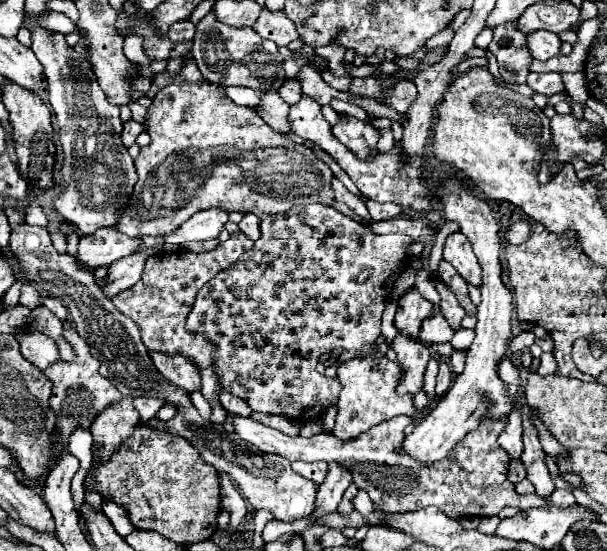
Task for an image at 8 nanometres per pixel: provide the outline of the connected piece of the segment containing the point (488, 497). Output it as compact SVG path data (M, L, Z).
M227 412L227 420L233 422L237 436L257 446L261 452L283 456L289 462L323 460L329 464L343 464L343 468L347 468L353 474L353 484L369 494L369 498L375 504L375 512L381 512L385 516L397 512L415 512L427 506L437 506L447 516L461 518L467 514L493 516L499 514L505 506L518 506L521 510L546 507L545 500L548 500L547 506L555 505L562 508L577 504L574 495L566 489L556 489L547 499L537 494L520 496L515 492L515 486L507 478L511 458L501 446L497 446L497 438L505 430L507 418L483 420L483 424L477 430L467 432L467 436L459 440L459 444L433 466L419 466L417 460L403 454L401 440L405 438L404 429L412 422L403 415L395 416L383 424L375 424L375 428L359 434L353 440L339 440L333 434L315 434L311 438L287 436L275 428L261 424L251 416L231 412Z

